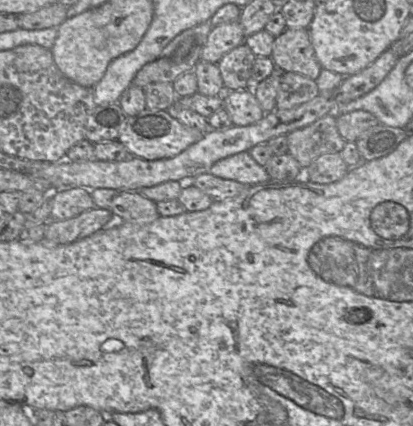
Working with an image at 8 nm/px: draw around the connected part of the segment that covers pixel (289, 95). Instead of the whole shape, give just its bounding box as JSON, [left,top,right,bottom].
[276,72,320,110]

